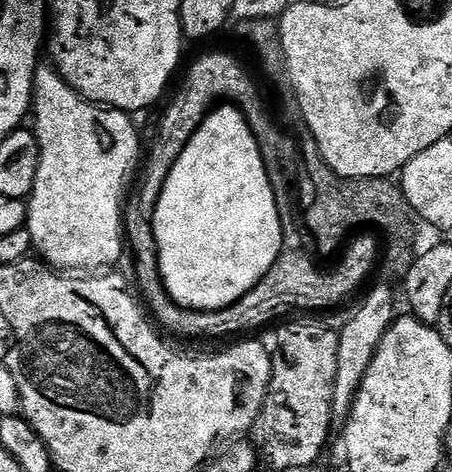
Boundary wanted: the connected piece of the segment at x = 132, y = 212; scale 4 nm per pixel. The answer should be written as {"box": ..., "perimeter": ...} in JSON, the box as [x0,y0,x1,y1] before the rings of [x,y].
{"box":[125,199,375,337],"perimeter":[[[139,199],[135,205],[128,204],[125,209],[125,241],[129,253],[135,256],[135,281],[140,285],[137,293],[140,298],[147,297],[146,308],[149,313],[151,308],[150,316],[157,322],[158,328],[164,334],[172,333],[175,337],[227,337],[230,333],[239,333],[242,329],[251,329],[269,320],[282,309],[327,309],[330,305],[339,305],[370,275],[375,265],[375,241],[371,237],[356,236],[346,246],[347,254],[345,249],[343,262],[336,267],[335,273],[322,273],[301,250],[287,247],[279,254],[277,263],[273,263],[266,275],[237,303],[227,309],[186,309],[161,287],[153,215],[148,208],[146,211],[144,205],[144,201]]]}

